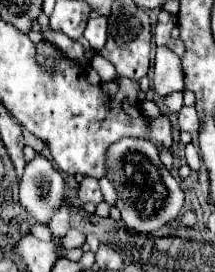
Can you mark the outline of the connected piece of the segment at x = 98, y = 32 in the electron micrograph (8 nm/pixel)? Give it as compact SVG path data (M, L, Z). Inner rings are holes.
M103 16L89 18L83 36L85 36L85 40L91 44L91 48L95 48L95 50L103 48L105 40L107 40L107 20L105 20Z

